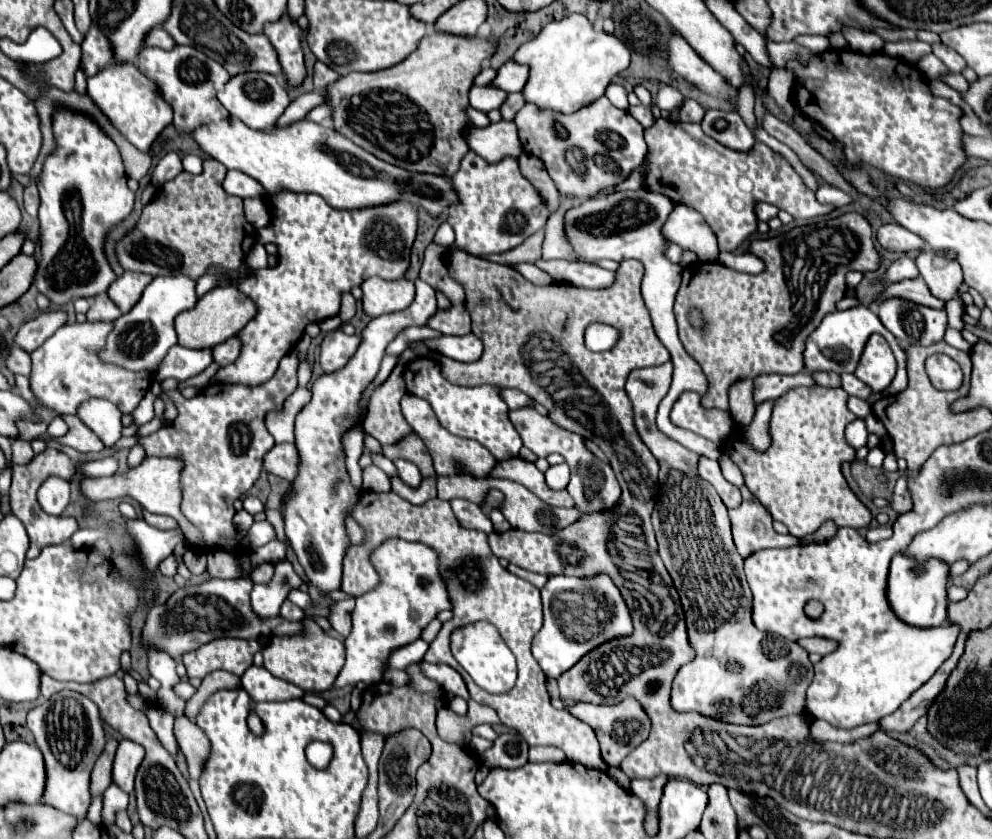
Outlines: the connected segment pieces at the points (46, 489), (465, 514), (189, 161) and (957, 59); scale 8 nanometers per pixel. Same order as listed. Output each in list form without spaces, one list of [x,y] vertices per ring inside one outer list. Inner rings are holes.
[[[56,475],[48,477],[38,489],[38,503],[48,515],[62,515],[70,499],[70,483]]]
[[[452,499],[450,505],[452,505],[456,519],[462,523],[462,527],[478,529],[478,531],[484,531],[486,535],[490,535],[494,531],[490,517],[486,513],[482,513],[478,505],[464,501],[464,499]]]
[[[187,155],[182,160],[184,171],[193,175],[198,175],[202,172],[202,163],[203,160],[196,155]]]
[[[942,43],[932,45],[932,49],[934,49],[934,55],[936,55],[938,59],[942,59],[944,65],[946,65],[952,73],[962,73],[962,71],[968,67],[966,61],[964,61],[964,57],[962,57],[960,53],[956,53],[954,49],[950,49],[950,47],[942,45]]]

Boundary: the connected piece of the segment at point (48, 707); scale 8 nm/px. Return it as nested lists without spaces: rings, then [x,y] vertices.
[[[60,691],[42,705],[30,709],[28,729],[34,733],[48,771],[48,783],[40,803],[82,819],[90,807],[90,771],[104,749],[104,729],[96,705],[76,691]]]

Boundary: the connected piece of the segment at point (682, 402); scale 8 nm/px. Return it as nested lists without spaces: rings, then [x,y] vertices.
[[[684,391],[670,411],[670,421],[676,427],[688,429],[696,435],[702,435],[716,445],[722,445],[724,439],[734,431],[734,419],[718,409],[702,409],[700,397],[692,391]]]

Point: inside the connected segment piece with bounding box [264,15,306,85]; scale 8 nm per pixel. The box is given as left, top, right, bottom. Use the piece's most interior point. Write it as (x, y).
(285, 36)

